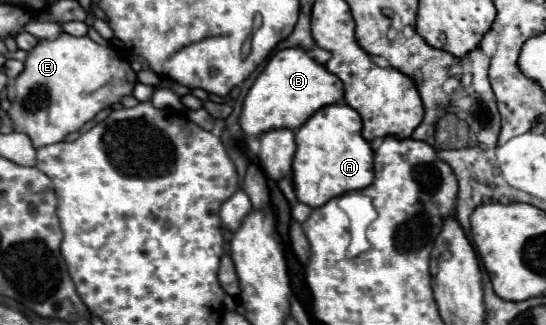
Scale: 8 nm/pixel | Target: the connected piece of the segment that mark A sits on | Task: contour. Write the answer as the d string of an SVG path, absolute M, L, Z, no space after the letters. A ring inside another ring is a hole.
M332 103L316 111L296 131L296 155L292 163L292 183L300 203L322 207L332 197L364 189L372 183L372 149L362 137L362 119L346 103Z

